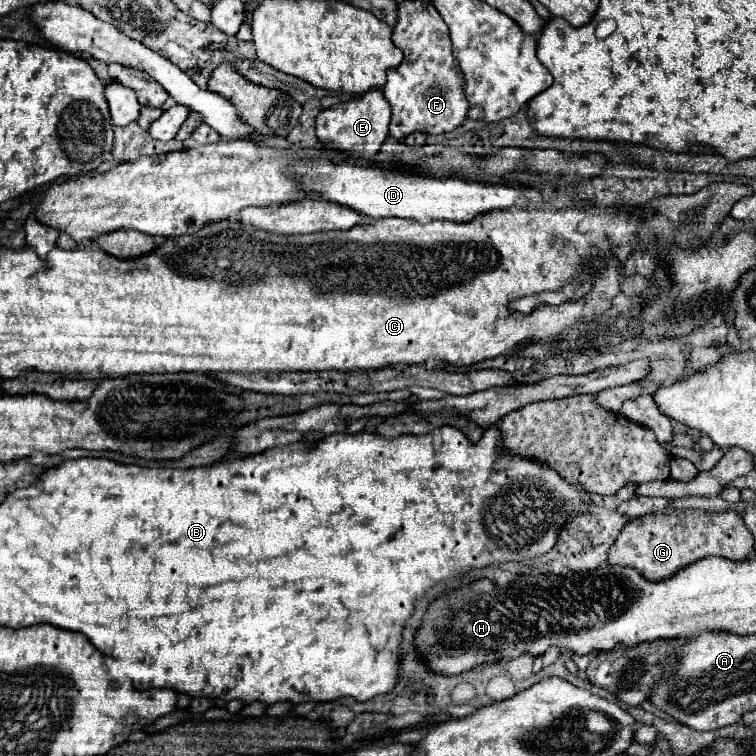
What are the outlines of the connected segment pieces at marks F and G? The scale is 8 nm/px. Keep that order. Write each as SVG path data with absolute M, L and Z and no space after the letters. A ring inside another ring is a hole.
M405 1L399 5L399 21L393 27L393 43L405 53L399 67L391 69L387 75L387 85L383 95L391 105L391 125L389 135L395 141L403 141L411 133L449 133L459 127L469 111L465 95L461 95L461 75L457 75L457 65L453 63L449 47L449 29L431 3Z
M687 509L669 511L667 515L645 515L629 521L609 551L609 565L629 565L649 581L659 581L707 555L721 555L733 561L743 561L753 553L753 535L743 525L739 513L707 513L699 509Z

